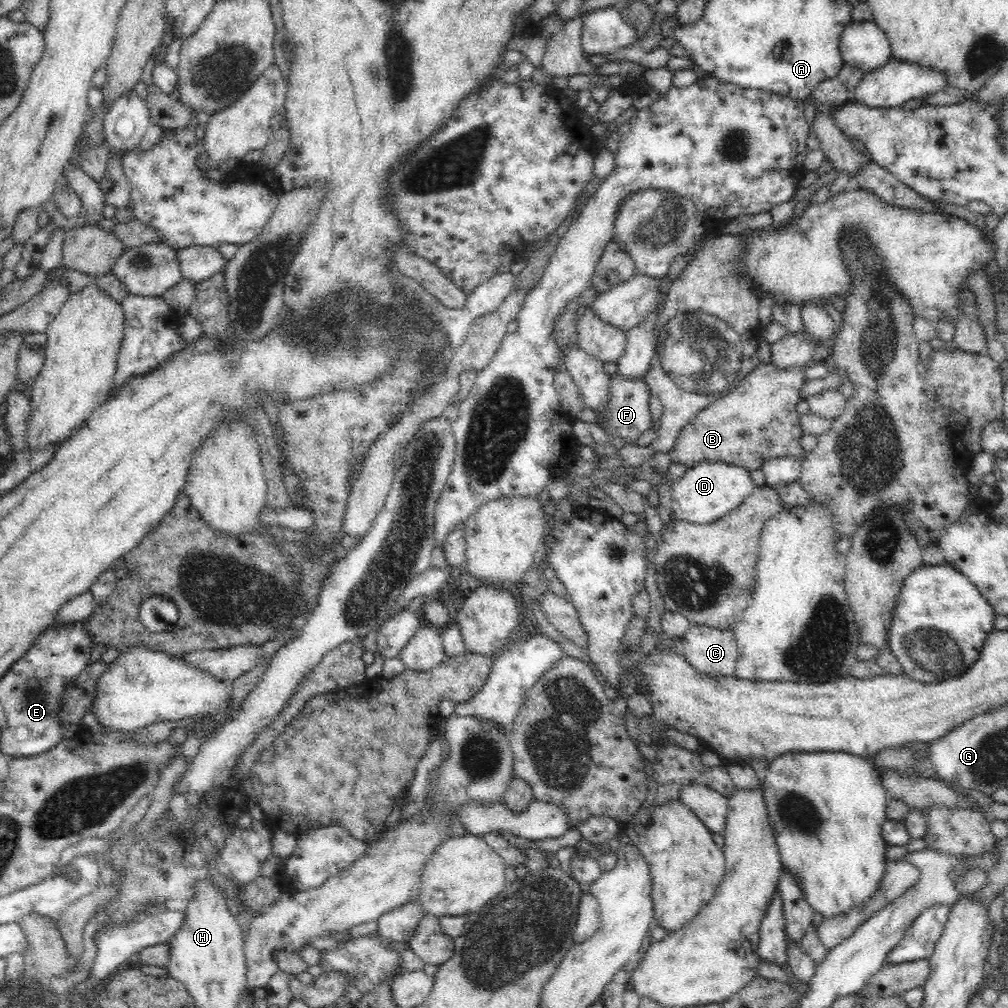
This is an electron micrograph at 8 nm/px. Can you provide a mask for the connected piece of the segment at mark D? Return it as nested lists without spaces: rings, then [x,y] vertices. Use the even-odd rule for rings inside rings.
[[[704,462],[686,470],[672,486],[671,512],[673,519],[689,524],[711,524],[740,507],[756,490],[750,472],[734,464]]]

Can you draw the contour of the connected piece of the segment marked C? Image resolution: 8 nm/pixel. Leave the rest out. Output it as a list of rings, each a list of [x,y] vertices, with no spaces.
[[[692,624],[680,637],[679,651],[696,672],[704,676],[733,676],[737,638],[731,630]]]

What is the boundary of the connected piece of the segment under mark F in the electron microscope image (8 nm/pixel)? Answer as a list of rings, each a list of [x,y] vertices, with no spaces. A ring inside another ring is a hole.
[[[615,371],[609,376],[609,389],[606,399],[606,404],[603,406],[601,412],[600,422],[597,422],[606,436],[614,436],[616,438],[622,438],[626,445],[637,445],[638,438],[646,432],[649,428],[652,428],[652,415],[648,409],[650,404],[650,387],[646,384],[643,377],[627,377],[622,375],[620,371]]]

